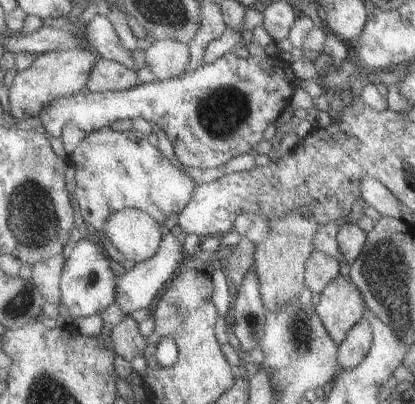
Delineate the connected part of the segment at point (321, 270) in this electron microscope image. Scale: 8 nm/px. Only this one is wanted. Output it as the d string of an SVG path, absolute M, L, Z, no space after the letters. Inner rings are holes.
M316 250L310 256L305 273L305 286L312 293L321 294L332 280L340 275L342 264L338 258L328 256L320 250Z

